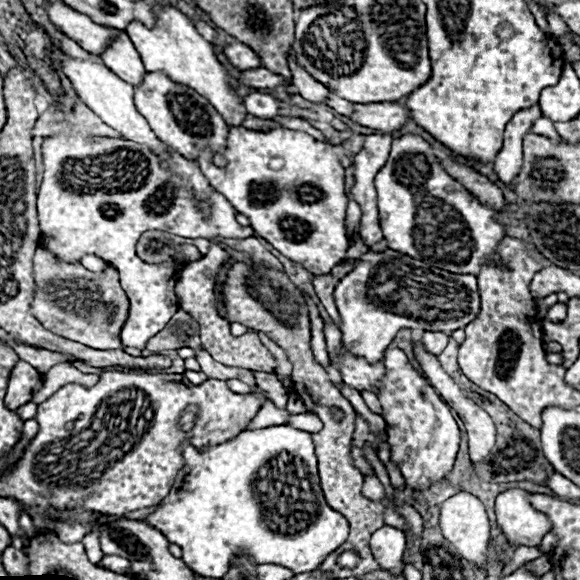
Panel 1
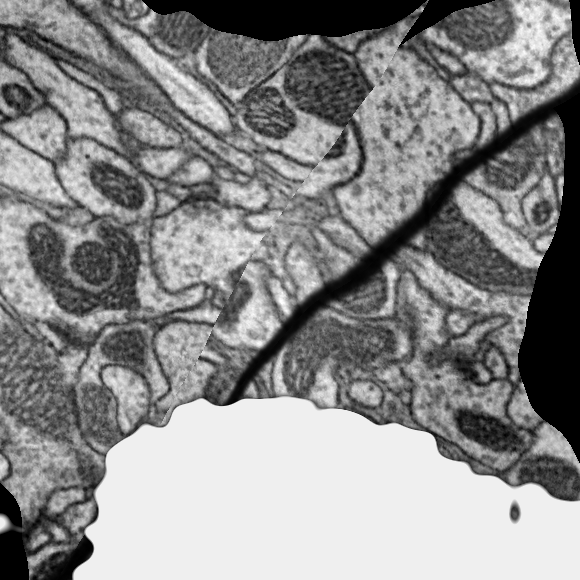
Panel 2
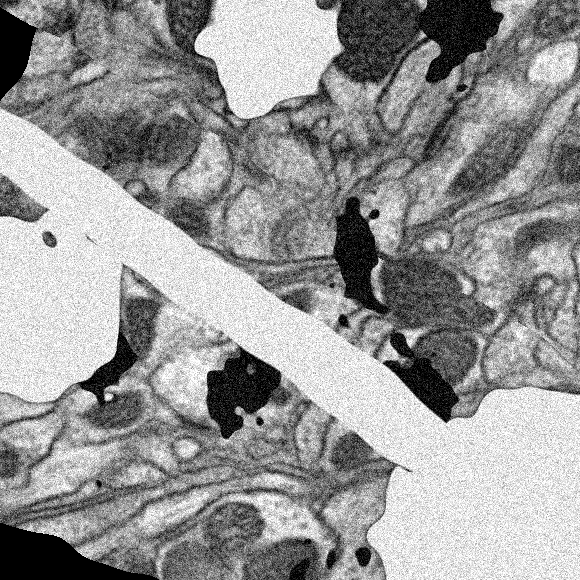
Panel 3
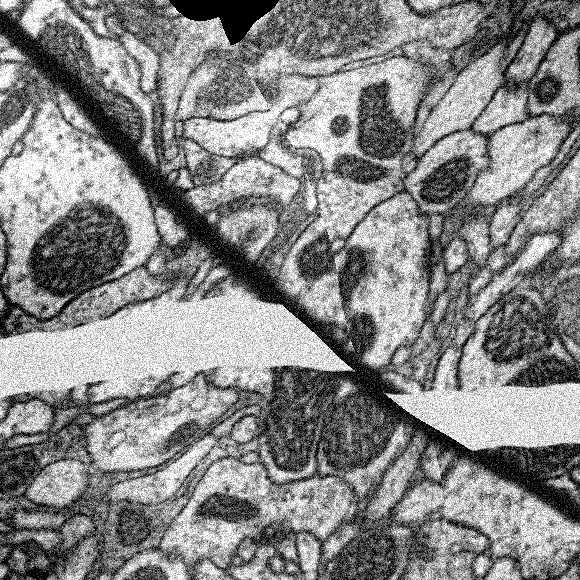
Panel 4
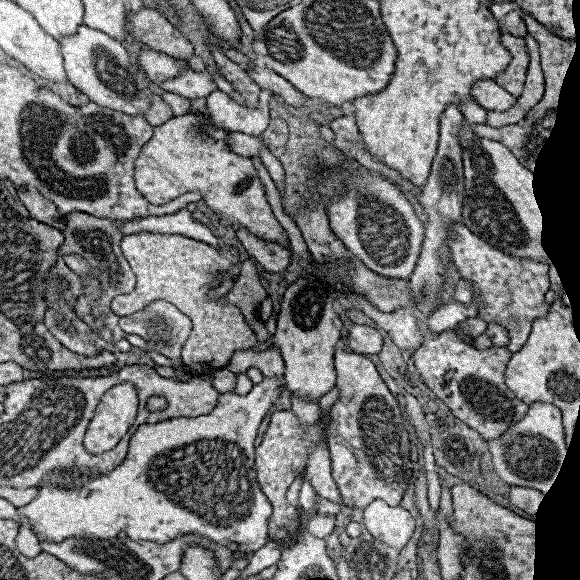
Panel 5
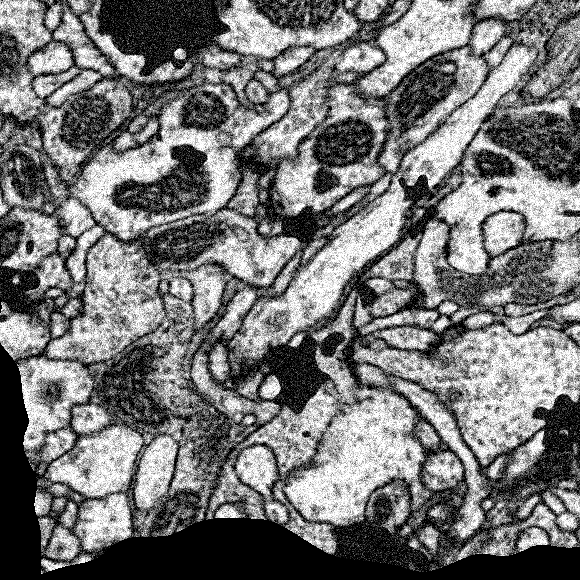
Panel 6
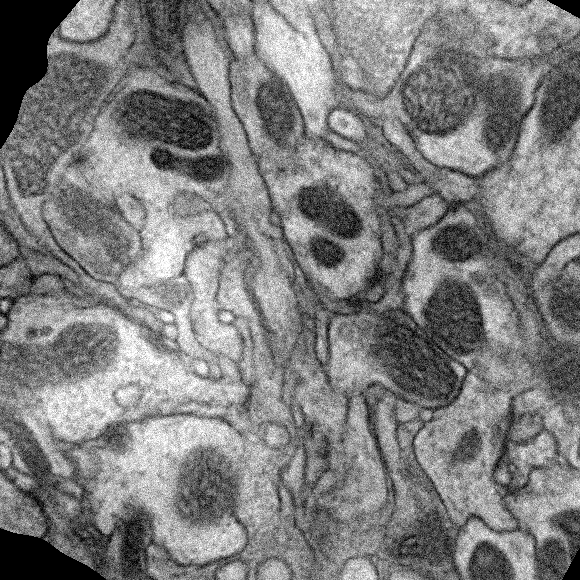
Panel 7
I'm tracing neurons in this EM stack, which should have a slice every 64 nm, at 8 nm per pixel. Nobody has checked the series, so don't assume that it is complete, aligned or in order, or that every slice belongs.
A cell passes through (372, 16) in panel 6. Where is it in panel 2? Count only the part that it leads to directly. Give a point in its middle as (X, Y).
(148, 130)

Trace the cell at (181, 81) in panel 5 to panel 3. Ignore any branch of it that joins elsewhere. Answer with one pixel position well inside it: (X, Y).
(186, 448)

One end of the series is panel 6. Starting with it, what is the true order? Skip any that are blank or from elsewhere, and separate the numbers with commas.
6, 7, 1, 4, 3, 2, 5

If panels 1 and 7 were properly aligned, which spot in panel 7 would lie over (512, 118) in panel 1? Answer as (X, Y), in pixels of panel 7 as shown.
(565, 240)

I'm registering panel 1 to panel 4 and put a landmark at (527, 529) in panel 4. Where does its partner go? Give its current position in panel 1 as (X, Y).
(512, 77)

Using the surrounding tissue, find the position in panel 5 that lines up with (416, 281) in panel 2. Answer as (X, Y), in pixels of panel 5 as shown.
(442, 241)

